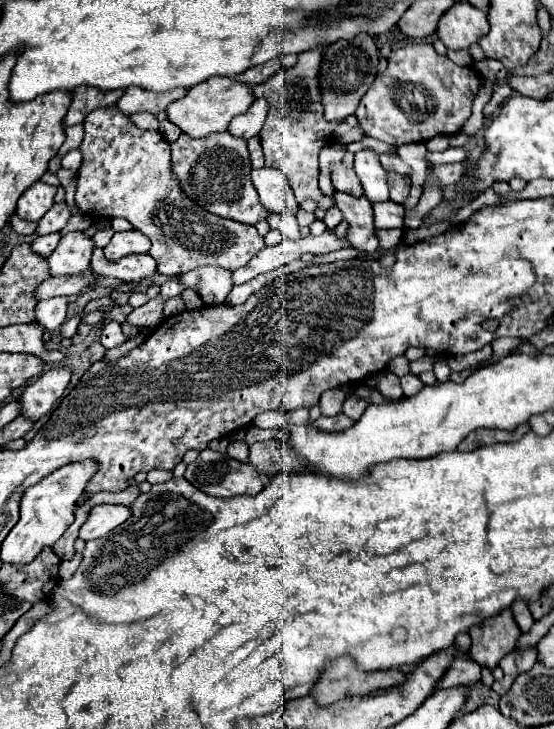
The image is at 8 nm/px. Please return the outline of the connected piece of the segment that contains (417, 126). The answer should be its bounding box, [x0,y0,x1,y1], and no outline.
[355,41,481,147]

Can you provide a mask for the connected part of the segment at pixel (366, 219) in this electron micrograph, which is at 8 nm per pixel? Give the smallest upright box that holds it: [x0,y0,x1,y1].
[333,191,379,255]

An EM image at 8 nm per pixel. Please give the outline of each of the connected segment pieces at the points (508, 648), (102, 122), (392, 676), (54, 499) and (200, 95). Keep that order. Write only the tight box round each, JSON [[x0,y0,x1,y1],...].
[[469,609,521,669],[75,105,263,277],[311,657,405,707],[1,461,97,565],[167,77,253,137]]

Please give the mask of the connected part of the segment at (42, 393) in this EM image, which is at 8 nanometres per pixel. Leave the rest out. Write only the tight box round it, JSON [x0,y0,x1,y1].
[21,367,71,421]

